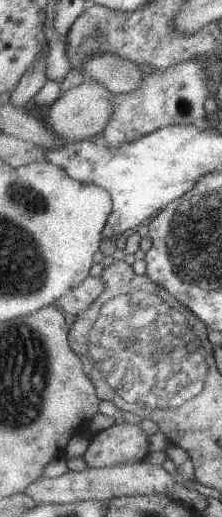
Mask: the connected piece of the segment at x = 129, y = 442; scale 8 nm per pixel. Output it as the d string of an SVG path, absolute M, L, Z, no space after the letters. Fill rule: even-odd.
M112 424L95 434L82 457L88 468L142 463L149 455L148 437L139 425Z

